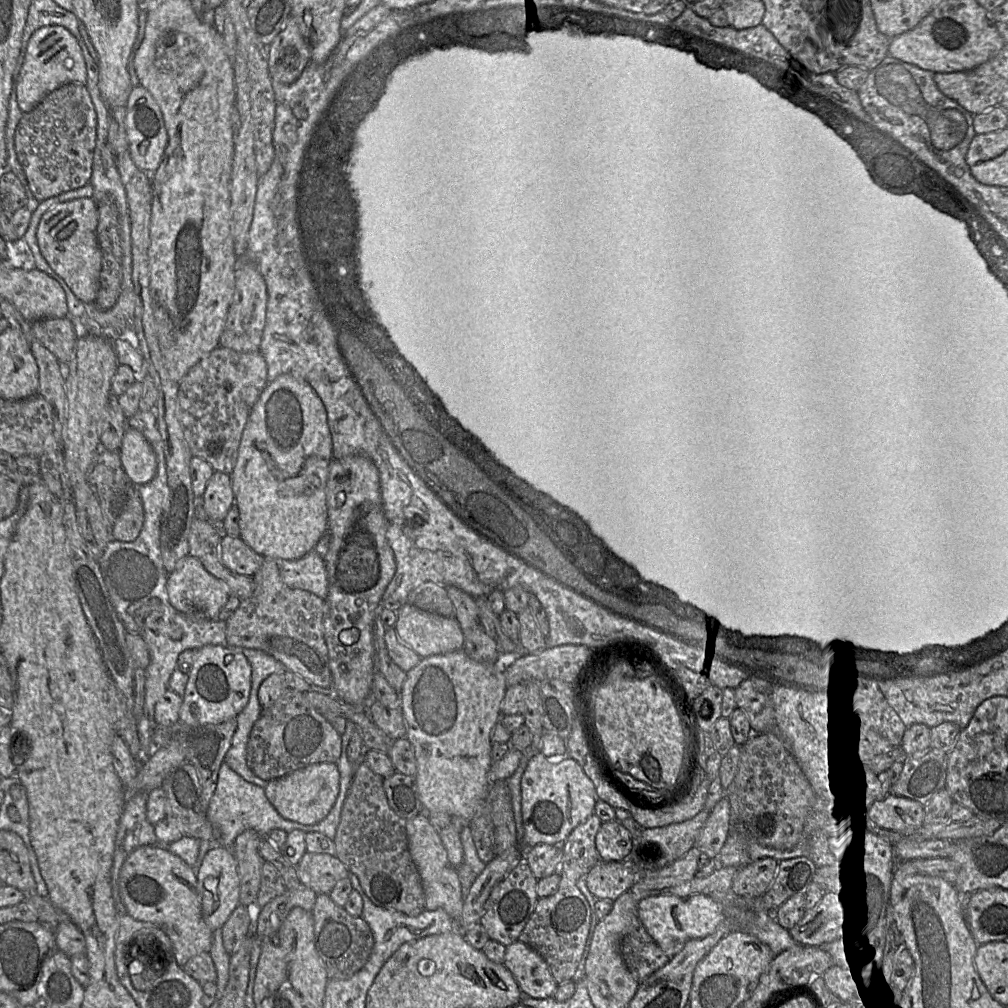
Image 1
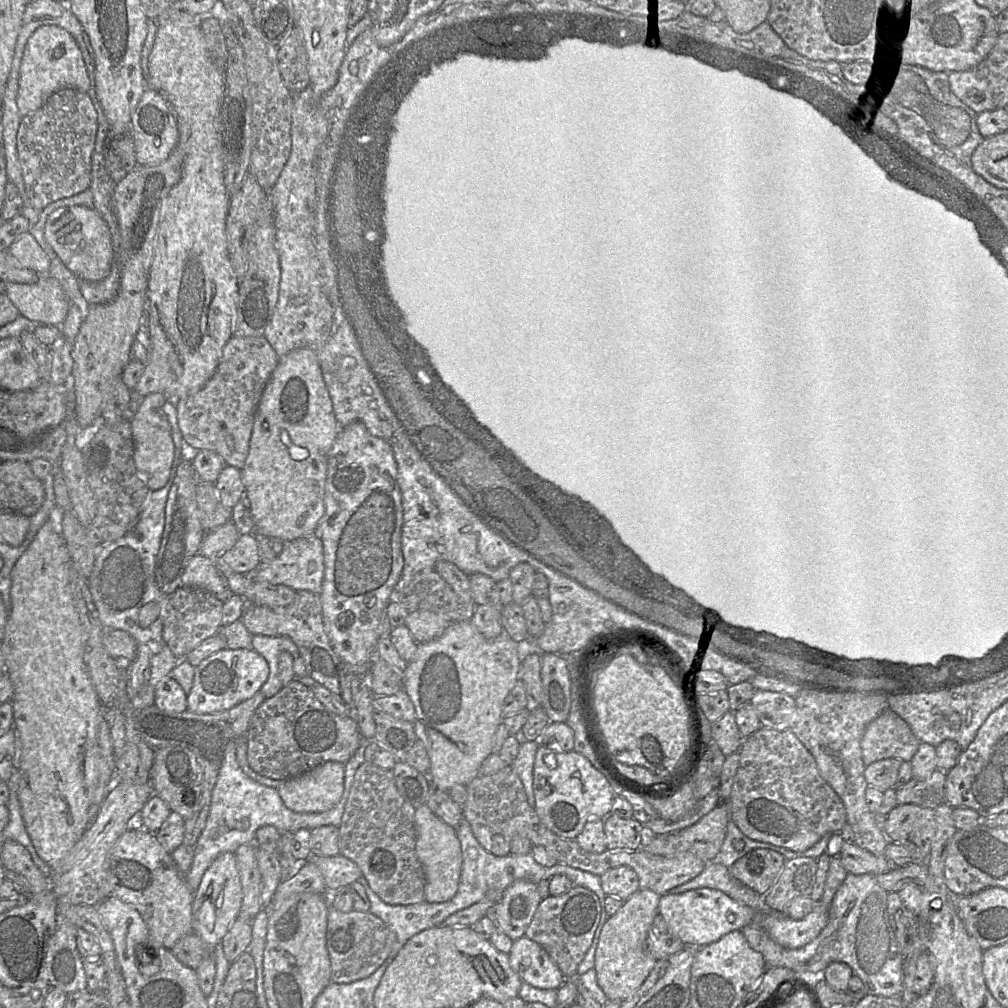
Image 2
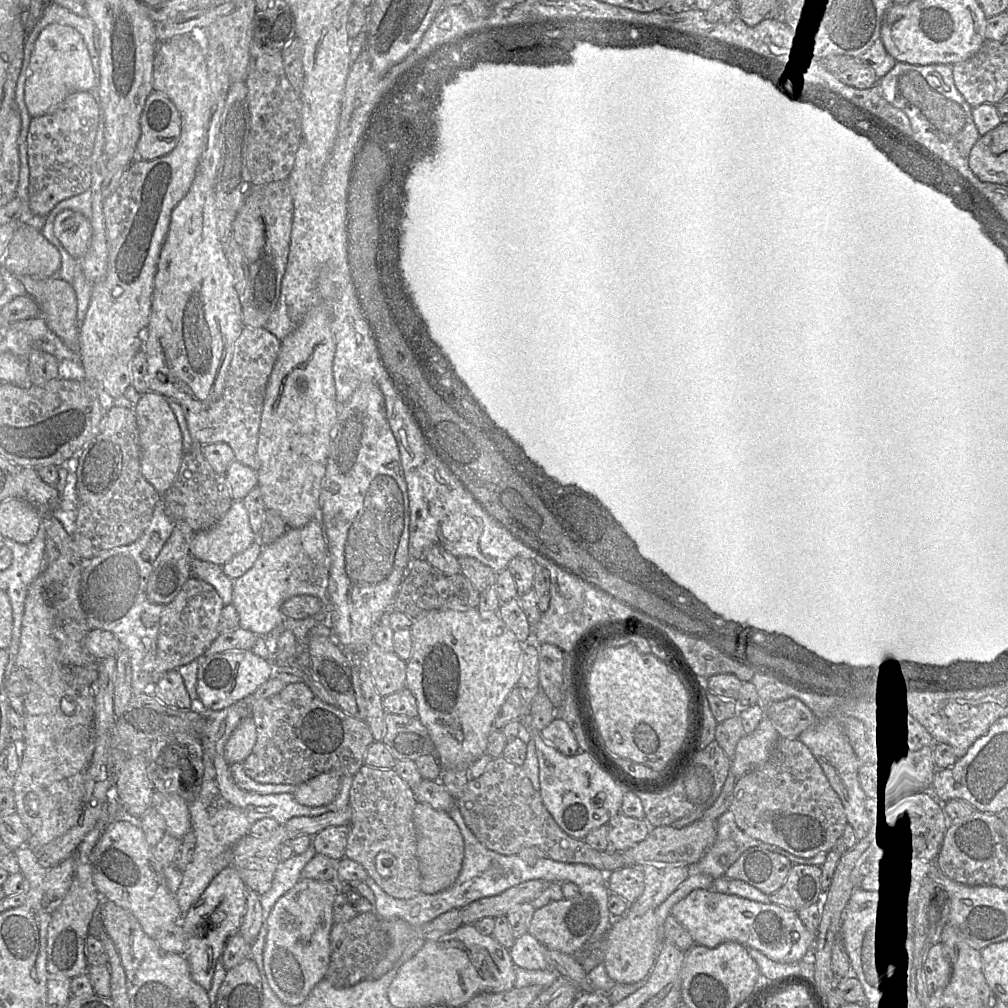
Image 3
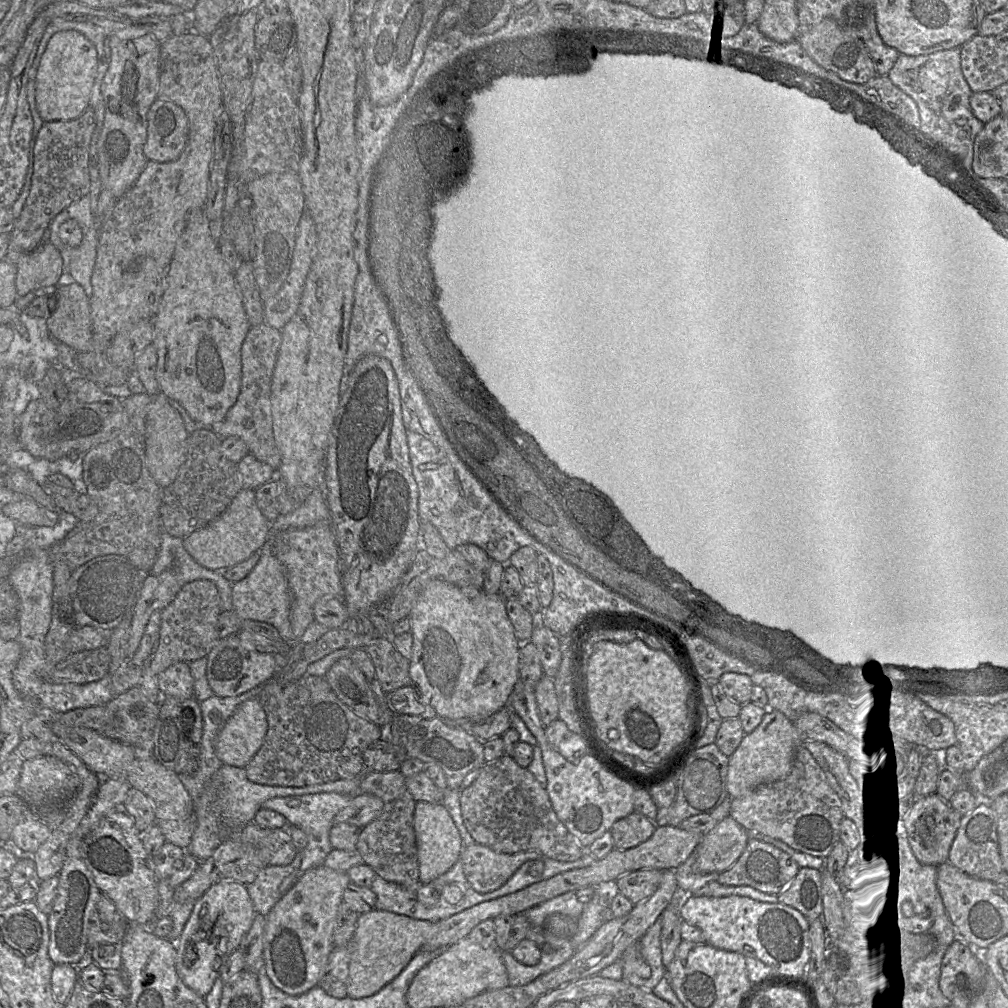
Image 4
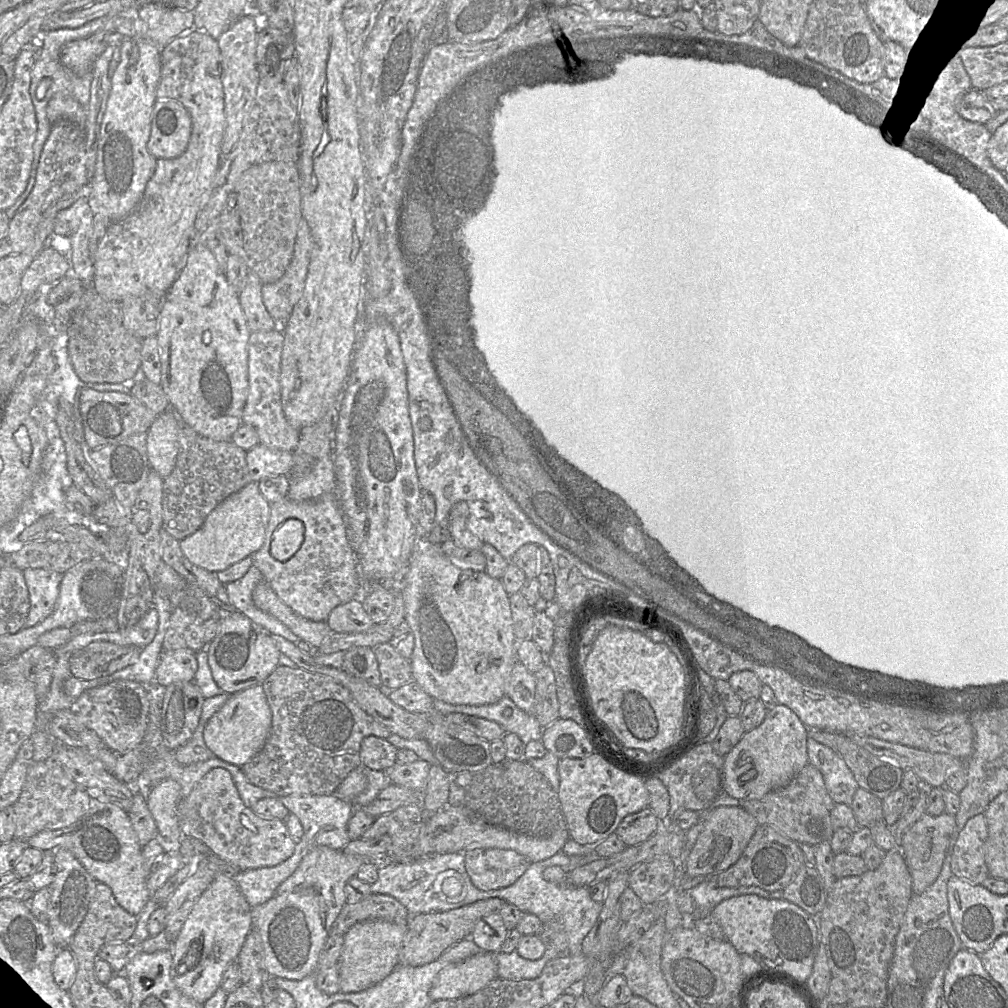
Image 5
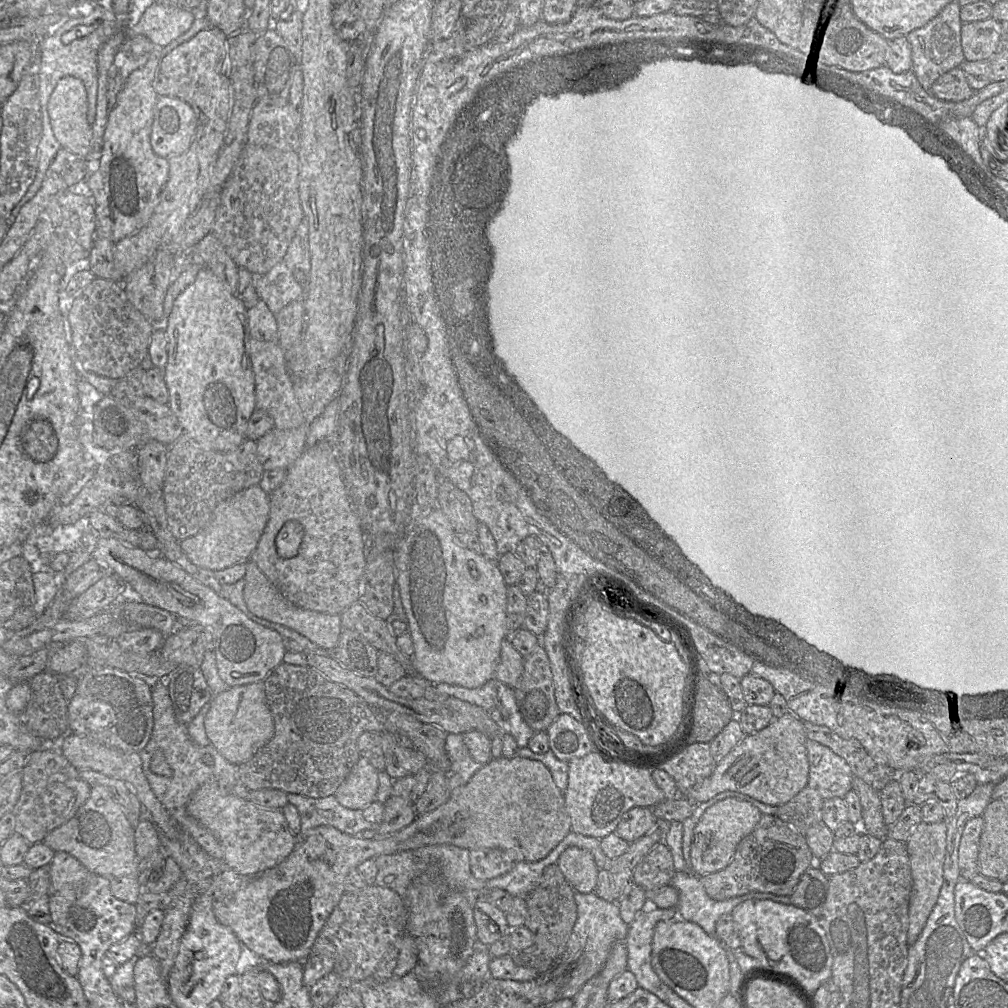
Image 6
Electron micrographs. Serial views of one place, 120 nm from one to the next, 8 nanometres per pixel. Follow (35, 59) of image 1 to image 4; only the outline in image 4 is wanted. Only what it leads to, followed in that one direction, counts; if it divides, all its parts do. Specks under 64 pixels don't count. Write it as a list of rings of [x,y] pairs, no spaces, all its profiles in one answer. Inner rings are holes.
[[[63,30],[50,38],[40,60],[35,87],[36,108],[44,122],[73,120],[89,107],[97,65],[96,47],[79,32]]]

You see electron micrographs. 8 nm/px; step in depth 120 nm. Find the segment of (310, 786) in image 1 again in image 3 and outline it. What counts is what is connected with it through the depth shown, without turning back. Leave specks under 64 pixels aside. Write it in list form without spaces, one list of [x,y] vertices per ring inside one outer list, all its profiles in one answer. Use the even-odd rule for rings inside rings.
[[[321,773],[298,785],[293,792],[296,801],[305,806],[322,806],[333,801],[340,789],[341,777],[332,773]]]

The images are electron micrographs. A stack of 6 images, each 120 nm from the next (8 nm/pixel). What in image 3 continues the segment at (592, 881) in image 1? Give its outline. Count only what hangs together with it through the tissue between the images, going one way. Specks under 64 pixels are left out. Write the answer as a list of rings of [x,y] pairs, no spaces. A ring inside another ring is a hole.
[[[625,866],[607,874],[610,893],[620,896],[629,905],[641,896],[644,885],[644,874],[640,868]]]

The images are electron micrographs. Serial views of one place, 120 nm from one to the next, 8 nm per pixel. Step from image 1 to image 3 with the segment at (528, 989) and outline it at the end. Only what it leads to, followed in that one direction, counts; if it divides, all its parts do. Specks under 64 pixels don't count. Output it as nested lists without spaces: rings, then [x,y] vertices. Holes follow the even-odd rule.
[[[525,933],[515,939],[509,954],[515,967],[526,970],[550,969],[545,958],[545,947],[532,935]]]

